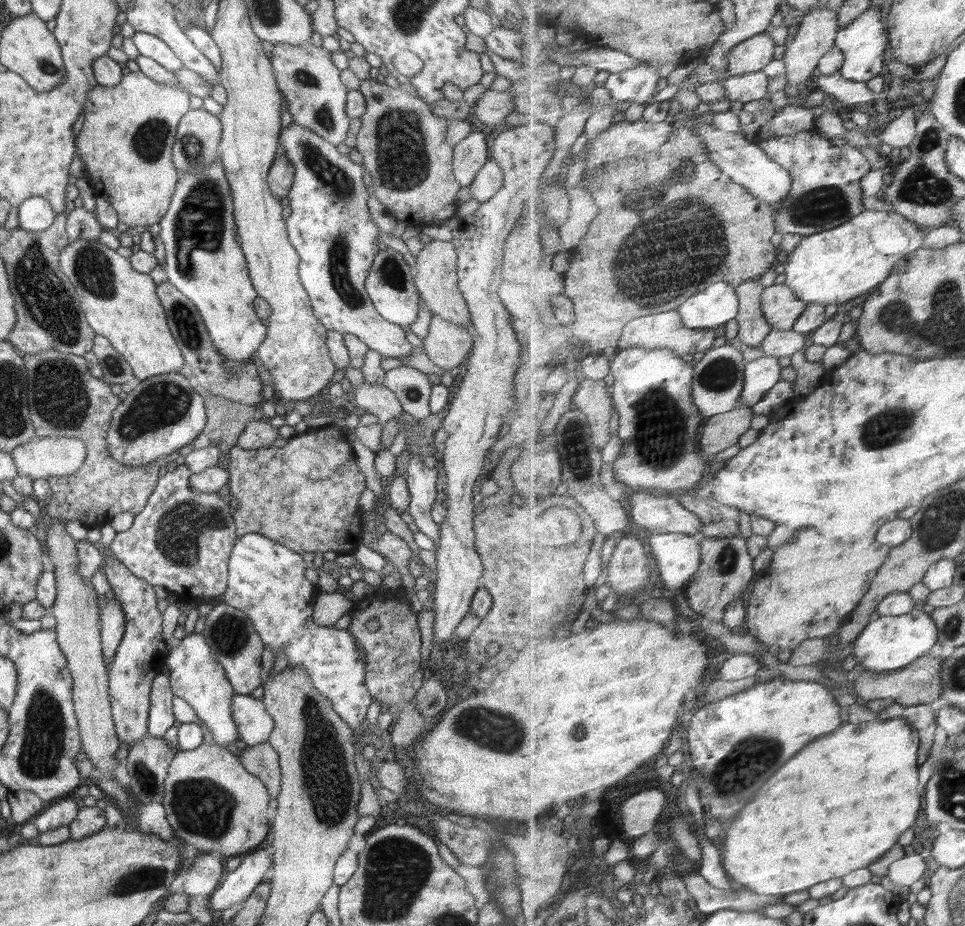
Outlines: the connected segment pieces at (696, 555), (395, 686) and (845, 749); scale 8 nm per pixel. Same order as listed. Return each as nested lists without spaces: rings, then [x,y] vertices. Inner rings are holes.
[[[662,533],[650,535],[650,547],[661,578],[672,588],[686,588],[702,566],[702,538],[690,534]]]
[[[403,584],[395,590],[382,590],[379,586],[376,594],[371,590],[364,598],[354,603],[353,611],[350,612],[354,625],[350,626],[348,631],[354,636],[361,649],[364,663],[366,663],[365,685],[372,695],[372,701],[378,701],[382,706],[396,705],[400,707],[410,699],[416,698],[418,689],[422,686],[420,629],[418,628],[417,615],[412,612],[410,603],[406,602],[404,598],[398,598],[400,594],[402,596],[402,586]],[[373,618],[380,623],[380,628],[375,632],[362,625],[363,621],[369,621]]]
[[[898,717],[888,721],[874,720],[867,721],[866,724],[848,723],[840,732],[834,732],[832,736],[824,736],[820,738],[816,744],[810,744],[808,748],[804,748],[804,752],[800,752],[800,756],[796,756],[796,760],[790,760],[780,772],[776,772],[776,776],[756,794],[754,802],[750,802],[744,810],[740,811],[736,820],[732,822],[734,826],[728,832],[728,840],[726,840],[726,856],[724,856],[724,866],[728,870],[728,874],[746,884],[748,888],[758,894],[770,896],[784,896],[794,894],[796,892],[810,891],[818,884],[836,878],[844,879],[844,876],[868,868],[876,861],[883,859],[886,852],[890,852],[896,844],[900,842],[900,836],[910,830],[916,820],[918,820],[918,812],[922,810],[922,796],[918,792],[920,786],[920,764],[918,764],[918,752],[920,752],[920,731],[916,729],[909,719]]]

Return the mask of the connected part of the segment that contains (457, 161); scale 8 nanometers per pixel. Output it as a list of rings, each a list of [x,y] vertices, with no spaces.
[[[472,130],[453,147],[452,172],[460,186],[468,188],[489,159],[490,136],[491,132]]]

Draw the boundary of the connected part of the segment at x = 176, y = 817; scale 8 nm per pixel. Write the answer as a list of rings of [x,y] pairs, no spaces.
[[[204,741],[194,750],[178,750],[168,767],[162,805],[180,840],[202,853],[244,856],[259,848],[271,821],[267,788],[224,746]]]

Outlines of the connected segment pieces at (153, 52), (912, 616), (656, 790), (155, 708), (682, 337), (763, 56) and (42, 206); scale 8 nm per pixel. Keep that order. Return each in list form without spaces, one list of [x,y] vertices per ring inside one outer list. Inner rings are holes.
[[[136,32],[131,38],[140,56],[151,58],[173,73],[183,68],[182,61],[160,37],[146,32]]]
[[[921,608],[902,616],[880,616],[866,627],[855,644],[853,655],[865,670],[895,671],[910,667],[916,660],[930,655],[930,650],[939,643],[940,627],[935,617]]]
[[[660,786],[640,790],[622,805],[622,824],[626,836],[640,839],[656,831],[658,820],[666,808],[666,792]]]
[[[160,677],[152,683],[150,691],[150,710],[148,715],[147,734],[152,737],[163,737],[175,723],[172,712],[172,692],[167,678]]]
[[[672,309],[670,312],[644,316],[636,320],[632,320],[627,324],[624,330],[622,340],[617,348],[618,351],[623,351],[632,347],[652,348],[652,349],[672,349],[679,356],[686,354],[696,354],[700,352],[698,344],[700,342],[710,342],[712,346],[712,336],[708,338],[708,329],[688,328],[684,323],[683,316],[679,309]]]
[[[770,33],[754,35],[754,38],[738,44],[730,52],[730,75],[742,76],[763,71],[776,58],[779,44]]]
[[[30,196],[19,206],[18,224],[26,231],[43,231],[52,225],[56,215],[44,197]]]

